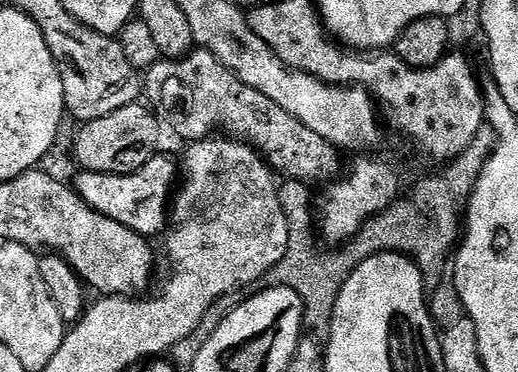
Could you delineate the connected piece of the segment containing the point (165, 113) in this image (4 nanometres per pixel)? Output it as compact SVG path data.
M195 50L188 56L160 58L153 66L145 69L144 96L159 121L165 127L167 124L180 139L186 140L185 142L205 140L219 130L225 130L231 137L249 144L279 177L286 180L298 180L311 186L326 186L343 175L343 153L339 149L320 138L316 130L308 130L304 122L292 118L288 110L280 110L280 106L276 106L272 98L264 98L260 90L252 90L252 86L248 86L239 76L232 74L232 70L228 70L228 66L220 63L210 52Z

